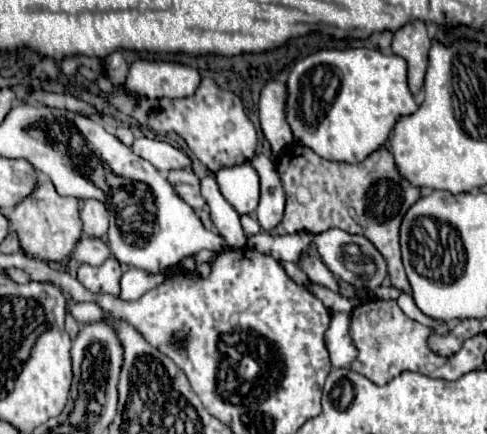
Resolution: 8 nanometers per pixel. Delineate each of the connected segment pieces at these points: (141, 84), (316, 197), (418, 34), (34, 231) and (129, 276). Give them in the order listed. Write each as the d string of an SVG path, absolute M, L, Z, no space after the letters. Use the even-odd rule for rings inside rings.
M137 60L131 64L125 90L139 98L187 98L193 96L201 84L195 68L171 62Z
M293 142L279 156L277 172L287 192L287 208L283 222L277 226L277 234L321 234L329 228L341 228L349 234L367 236L385 258L391 284L411 294L401 262L399 226L403 214L421 198L421 190L399 174L389 150L375 150L361 164L337 164L321 160L313 150Z
M421 20L405 24L393 34L393 52L407 62L407 80L413 96L423 88L429 48L431 40Z
M41 176L37 188L23 202L19 202L7 216L11 228L19 236L23 252L39 260L61 262L71 254L71 250L81 238L81 218L77 198L59 196L47 176Z
M129 268L121 278L121 300L139 300L145 292L157 288L165 280L165 272L145 272L139 268Z

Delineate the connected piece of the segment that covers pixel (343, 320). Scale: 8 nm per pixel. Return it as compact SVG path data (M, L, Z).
M349 312L333 314L331 324L325 332L325 346L329 350L333 368L347 368L355 360L357 350L353 348L353 342L349 336Z

